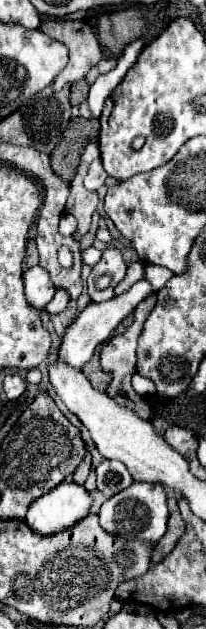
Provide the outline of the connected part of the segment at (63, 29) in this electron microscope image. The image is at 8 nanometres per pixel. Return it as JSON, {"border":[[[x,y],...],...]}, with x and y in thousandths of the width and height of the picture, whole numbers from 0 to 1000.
{"border":[[[218,30],[199,37],[199,49],[257,59],[267,65],[296,65],[335,78],[335,100],[248,135],[267,145],[403,126],[432,110],[461,107],[500,91],[451,46],[403,33],[286,37],[267,30]]]}

